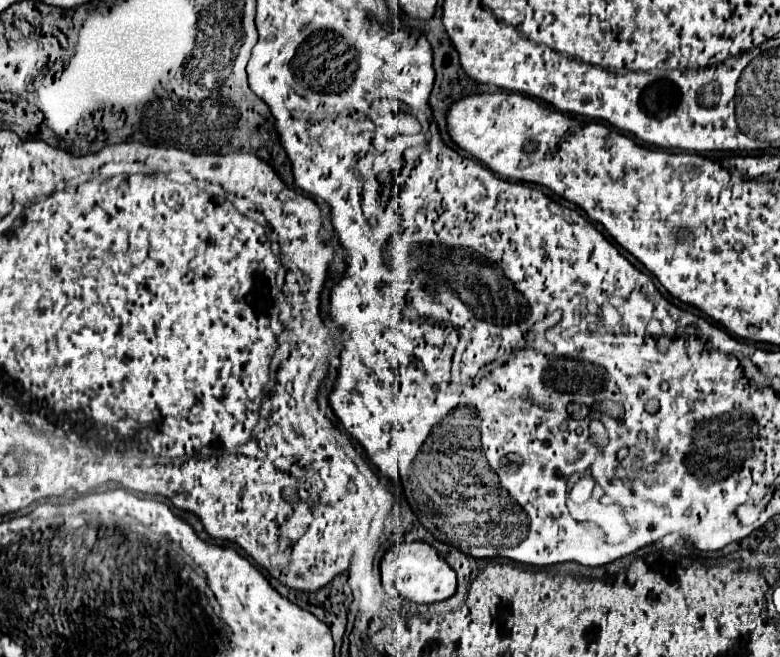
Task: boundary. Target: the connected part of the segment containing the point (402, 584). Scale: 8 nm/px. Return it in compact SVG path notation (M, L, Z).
M403 542L399 546L389 548L381 560L381 576L383 576L385 562L387 568L391 562L391 586L393 590L397 590L397 596L403 600L411 600L417 604L433 604L451 598L457 590L455 570L427 542L411 542L411 544Z

